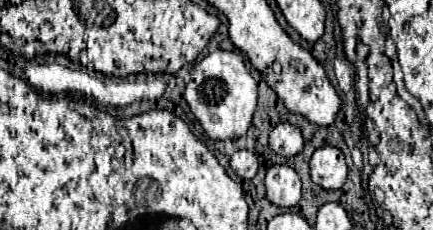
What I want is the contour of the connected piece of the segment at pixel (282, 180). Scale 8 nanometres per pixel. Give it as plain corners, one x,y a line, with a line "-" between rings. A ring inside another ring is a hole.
273,165
265,175
267,199
283,209
295,207
301,199
301,179
289,165

